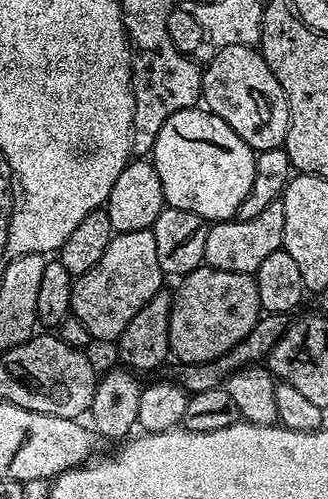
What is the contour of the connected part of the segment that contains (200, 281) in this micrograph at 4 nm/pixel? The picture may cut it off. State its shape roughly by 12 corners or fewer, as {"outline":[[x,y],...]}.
{"outline":[[203,264],[170,313],[179,363],[226,354],[258,323],[251,275]]}

